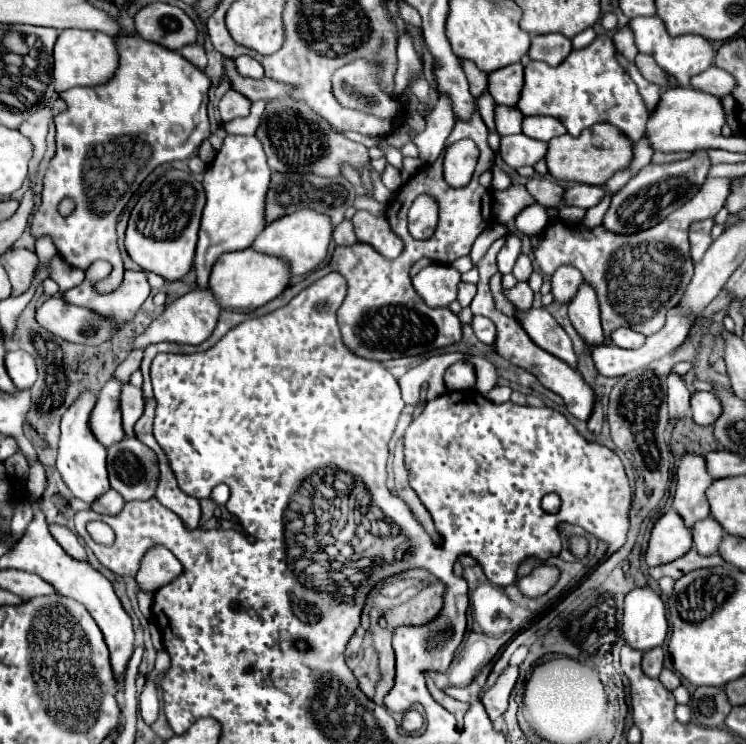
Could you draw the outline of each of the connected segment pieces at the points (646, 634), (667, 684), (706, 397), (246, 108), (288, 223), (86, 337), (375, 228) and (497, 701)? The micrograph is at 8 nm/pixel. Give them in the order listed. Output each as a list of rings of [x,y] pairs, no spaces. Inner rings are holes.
[[[648,586],[634,588],[626,594],[622,632],[626,644],[640,652],[662,646],[662,642],[666,640],[666,610],[660,596]]]
[[[664,668],[662,672],[660,672],[660,682],[664,684],[664,688],[666,690],[674,690],[674,688],[678,688],[680,686],[680,678],[672,672],[672,670],[668,670],[668,668]]]
[[[694,392],[690,398],[690,406],[692,406],[694,422],[702,424],[702,426],[714,424],[714,420],[722,414],[718,400],[710,392]]]
[[[228,90],[222,96],[222,100],[218,104],[218,110],[220,110],[222,122],[230,122],[234,118],[248,116],[250,114],[250,106],[252,106],[252,102],[246,96],[242,96],[242,94],[234,92],[234,90]]]
[[[302,208],[302,210],[296,210],[292,214],[286,214],[274,222],[270,222],[264,228],[264,232],[254,240],[252,250],[268,254],[268,256],[282,256],[282,260],[288,262],[292,276],[304,276],[304,274],[310,274],[312,270],[316,270],[316,266],[326,258],[332,230],[334,228],[332,228],[328,216],[324,216],[316,210],[310,210],[310,208]]]
[[[60,294],[48,298],[36,310],[36,320],[44,330],[58,338],[90,346],[106,342],[116,332],[110,328],[110,324],[98,320],[98,316],[92,312],[86,312],[86,308],[64,304]]]
[[[358,210],[352,218],[358,242],[366,242],[386,258],[396,258],[404,250],[404,242],[398,238],[384,218],[376,218],[366,210]]]
[[[508,664],[502,670],[502,674],[498,676],[496,684],[482,694],[482,704],[484,704],[490,720],[496,720],[496,718],[500,718],[506,712],[510,692],[512,692],[512,688],[514,688],[514,684],[518,680],[518,670],[520,670],[518,666]]]

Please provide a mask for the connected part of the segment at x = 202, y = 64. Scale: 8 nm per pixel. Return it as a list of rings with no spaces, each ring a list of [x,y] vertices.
[[[194,42],[194,44],[186,44],[184,48],[180,48],[178,50],[188,62],[192,62],[194,66],[198,66],[200,70],[204,70],[206,68],[208,60],[206,52],[204,52],[204,48],[198,44],[198,42]]]

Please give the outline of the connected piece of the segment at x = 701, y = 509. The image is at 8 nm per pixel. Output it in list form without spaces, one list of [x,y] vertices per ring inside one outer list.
[[[686,454],[678,466],[678,486],[672,508],[680,514],[686,528],[692,528],[696,522],[710,516],[704,492],[712,484],[712,478],[706,472],[704,464],[706,462],[702,456]]]

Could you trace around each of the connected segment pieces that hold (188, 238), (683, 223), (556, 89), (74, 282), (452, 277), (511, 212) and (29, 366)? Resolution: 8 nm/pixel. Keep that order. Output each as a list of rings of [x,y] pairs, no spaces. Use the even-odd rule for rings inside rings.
[[[170,170],[166,176],[156,180],[134,206],[128,228],[126,228],[126,252],[146,272],[162,276],[166,282],[180,280],[194,264],[194,252],[198,242],[200,216],[204,208],[204,188],[190,174]]]
[[[710,178],[694,198],[666,216],[660,224],[624,236],[604,226],[586,228],[582,224],[566,224],[562,218],[550,218],[540,234],[540,244],[534,248],[534,258],[540,272],[548,276],[562,264],[570,264],[582,272],[584,282],[596,290],[600,302],[600,318],[606,334],[604,344],[610,344],[610,332],[620,326],[650,336],[664,326],[666,312],[678,304],[694,274],[688,226],[696,220],[714,218],[724,206],[728,190],[730,178]]]
[[[596,36],[590,46],[572,50],[568,58],[558,66],[530,60],[530,64],[524,68],[524,88],[516,108],[524,116],[544,114],[558,118],[574,138],[598,122],[608,122],[634,144],[642,138],[648,120],[646,102],[632,78],[616,62],[614,42],[608,36]]]
[[[59,254],[51,260],[49,270],[49,277],[58,283],[60,293],[80,285],[85,279],[83,270],[71,266]]]
[[[430,264],[412,278],[414,290],[430,308],[450,306],[450,302],[456,300],[458,282],[460,282],[458,270],[446,264]]]
[[[512,184],[506,190],[492,192],[492,196],[494,196],[494,202],[492,202],[494,218],[496,218],[496,222],[502,222],[502,224],[510,224],[522,208],[526,208],[534,202],[534,198],[528,194],[526,186],[522,186],[522,184]]]
[[[10,350],[6,352],[6,372],[18,390],[30,390],[36,380],[34,358],[22,350]]]

